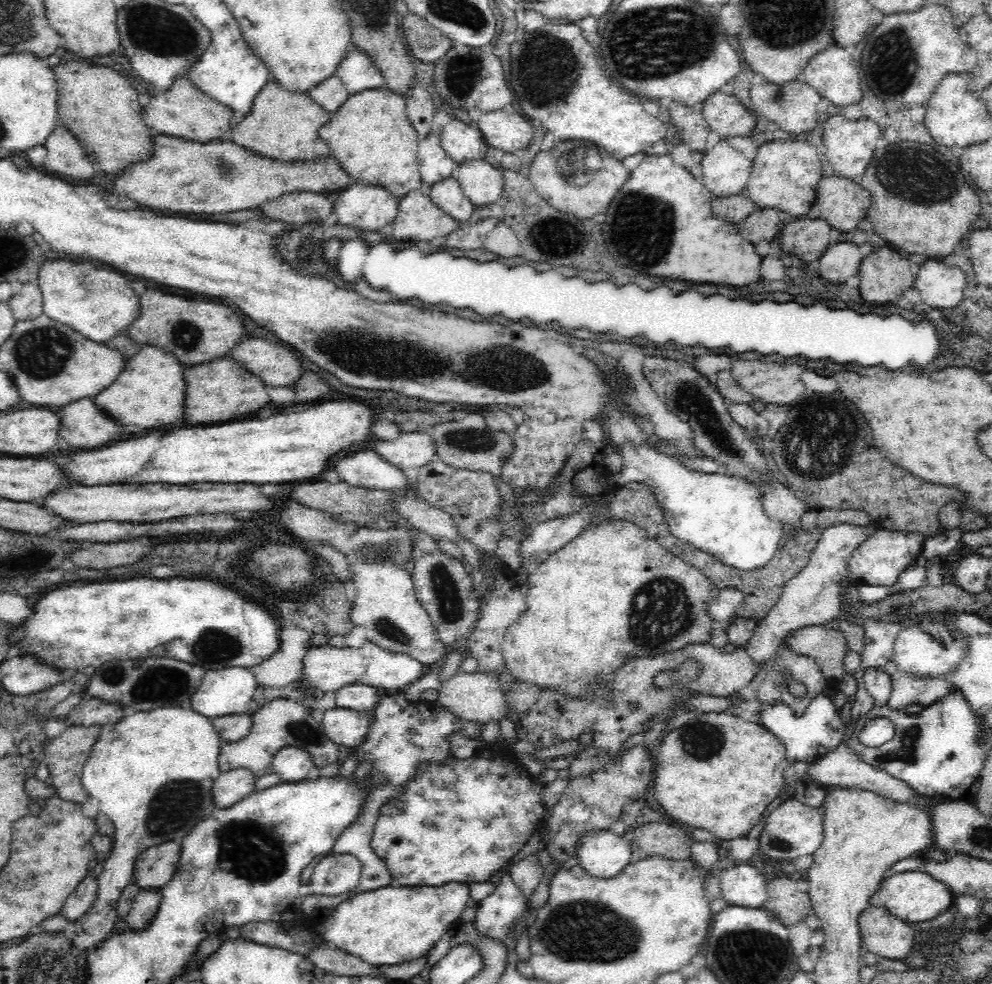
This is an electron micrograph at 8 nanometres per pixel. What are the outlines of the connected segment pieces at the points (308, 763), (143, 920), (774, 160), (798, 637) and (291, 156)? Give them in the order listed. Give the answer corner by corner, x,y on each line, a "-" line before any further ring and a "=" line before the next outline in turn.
297,746
280,748
273,756
272,768
282,783
302,782
315,774
311,754
=
142,890
136,894
130,913
125,918
128,922
128,928
132,932
144,932
150,928
149,924
153,922
158,914
162,896
156,890
=
770,141
757,149
752,172
742,196
750,198
760,209
774,208
795,218
805,217
815,204
818,182
822,180
822,160
817,146
809,141
=
835,625
804,626
790,632
783,638
783,642
786,646
790,647
790,652
813,658
820,667
823,678
829,680
831,684
835,685
837,690
841,691
846,696
847,701
841,709
842,721
846,722
847,725
851,720
850,710
855,701
858,683
856,682
855,676
846,673
844,669
844,655
849,647
848,642
844,639
842,634
842,631
=
270,78
254,97
250,112
234,123
228,138
256,155
276,161
314,160
330,155
330,147
320,140
318,128
325,125
331,115
307,93
286,91

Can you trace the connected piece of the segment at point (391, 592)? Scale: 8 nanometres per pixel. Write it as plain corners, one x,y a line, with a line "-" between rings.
352,560
352,582
358,588
358,598
354,602
354,608
350,612
350,620
356,626
366,628
366,638
376,646
390,651
392,654
409,654
422,664
432,664
446,656
446,644
438,638
437,631
429,614
422,608
421,603
415,597
411,576
406,573
404,567
388,568
380,560

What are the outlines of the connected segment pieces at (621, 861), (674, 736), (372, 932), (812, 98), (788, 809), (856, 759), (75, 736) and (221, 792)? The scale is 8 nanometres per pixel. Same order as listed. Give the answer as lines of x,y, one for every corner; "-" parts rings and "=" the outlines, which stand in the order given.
594,829
576,846
579,867
595,878
615,878
630,864
631,842
610,830
=
710,712
702,713
696,719
690,719
687,723
677,729
672,729
668,734
663,736
660,752
654,760
656,768
654,770
654,798
664,808
666,817
669,820
682,822
688,824
693,829
700,828
700,830
708,830
710,834
718,836
720,840
732,840
738,836
748,836
748,832
762,820
762,812
768,808
768,804
780,795
780,790
785,787
784,783
784,768
790,764
785,758
785,746
782,744
780,738
776,734
772,734
763,725
756,725
756,723
743,721
740,717
735,717
731,713
726,712
=
460,882
444,887
390,885
342,902
330,917
321,921
318,935
340,951
356,954
366,964
392,966
432,951
470,904
469,886
=
794,80
782,86
772,82
752,84
750,100
753,102
753,110
756,114
776,122
778,128
786,132
799,135
801,132
810,132
817,126
820,114
816,111
816,106
820,102
820,95
806,83
=
792,797
773,810
760,834
760,854
776,862
792,862
804,854
814,854
822,844
823,807
812,807
=
840,743
834,750
812,761
808,774
810,774
808,781
814,781
814,784
859,786
864,790
871,790
876,794
885,795
886,798
893,799
894,802
919,803
918,797
915,796
917,792
914,789
911,789
904,781
892,777
886,771
878,770
866,764
847,743
=
68,725
67,729
61,735
55,736
40,756
41,761
46,763
50,769
50,784
57,789
57,795
65,801
73,803
85,803
89,794
83,787
81,774
84,763
90,756
90,752
96,740
101,734
101,728
98,725
85,727
82,725
=
245,767
223,771
211,786
211,795
216,807
229,807
254,792
257,776

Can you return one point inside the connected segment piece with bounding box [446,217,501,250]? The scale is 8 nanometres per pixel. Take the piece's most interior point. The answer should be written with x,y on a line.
471,237

